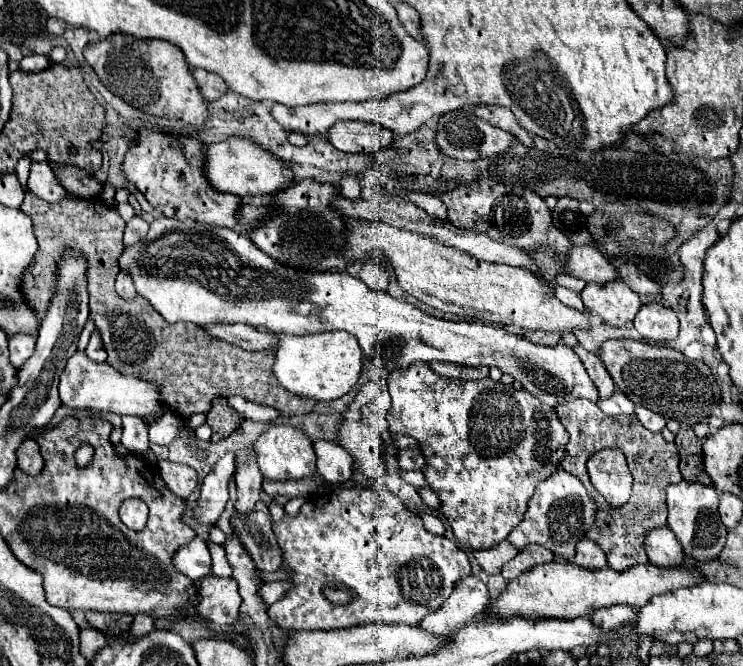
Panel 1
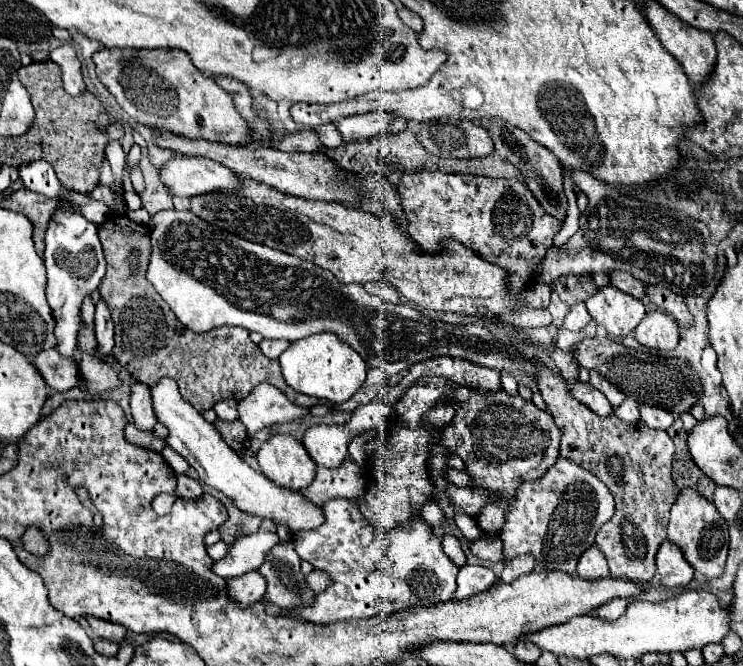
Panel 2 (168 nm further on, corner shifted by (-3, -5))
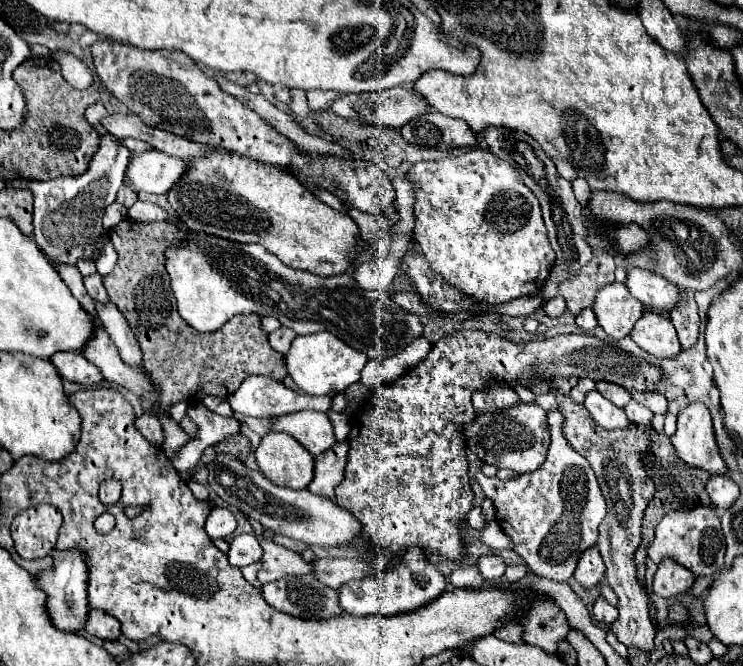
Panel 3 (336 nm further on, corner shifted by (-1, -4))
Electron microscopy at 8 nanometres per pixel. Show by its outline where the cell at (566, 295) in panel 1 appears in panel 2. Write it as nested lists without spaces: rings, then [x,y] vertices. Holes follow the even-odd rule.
[[[579,303],[579,305],[571,307],[571,311],[569,311],[567,317],[565,317],[563,327],[565,327],[565,329],[571,329],[571,331],[579,331],[579,329],[583,329],[589,321],[591,321],[591,315],[589,315],[585,303]]]

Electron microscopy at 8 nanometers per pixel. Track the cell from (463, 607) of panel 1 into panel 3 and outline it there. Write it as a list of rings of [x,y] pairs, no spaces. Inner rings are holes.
[[[495,554],[481,556],[477,560],[477,568],[479,568],[481,578],[487,580],[487,582],[491,582],[491,580],[499,582],[503,578],[503,574],[505,574],[505,562],[499,556],[495,556]]]

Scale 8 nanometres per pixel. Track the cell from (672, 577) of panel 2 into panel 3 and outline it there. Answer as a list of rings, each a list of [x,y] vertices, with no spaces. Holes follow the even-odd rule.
[[[667,558],[665,562],[659,562],[651,590],[657,596],[671,598],[687,592],[693,586],[693,582],[695,582],[695,576],[689,570],[685,570],[681,564]]]

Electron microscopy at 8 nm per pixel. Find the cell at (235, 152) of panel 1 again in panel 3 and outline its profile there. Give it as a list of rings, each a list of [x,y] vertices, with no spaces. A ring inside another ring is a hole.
[[[159,150],[133,154],[133,162],[127,168],[131,184],[139,192],[167,194],[189,172],[189,162],[183,158],[167,156]]]

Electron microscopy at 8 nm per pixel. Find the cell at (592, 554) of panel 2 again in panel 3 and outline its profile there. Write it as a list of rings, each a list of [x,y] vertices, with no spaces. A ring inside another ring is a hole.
[[[591,546],[589,550],[585,550],[585,554],[581,554],[573,576],[581,586],[587,586],[587,588],[597,586],[603,580],[605,564],[603,564],[603,558],[601,558],[597,546]]]

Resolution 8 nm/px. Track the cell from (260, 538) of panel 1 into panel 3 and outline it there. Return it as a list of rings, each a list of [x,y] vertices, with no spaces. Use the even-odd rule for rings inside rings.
[[[311,574],[289,576],[261,588],[269,606],[297,618],[333,618],[343,610],[337,604],[337,590],[315,582]]]

